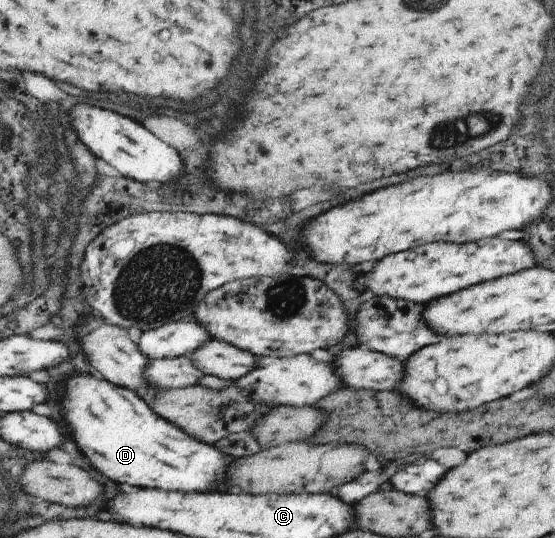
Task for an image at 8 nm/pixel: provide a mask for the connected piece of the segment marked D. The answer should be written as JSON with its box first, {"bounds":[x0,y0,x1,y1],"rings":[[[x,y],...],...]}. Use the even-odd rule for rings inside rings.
{"bounds":[62,373,233,491],"rings":[[[74,373],[75,375],[73,375],[73,377],[69,377],[69,379],[65,381],[67,405],[65,405],[65,401],[63,401],[62,412],[65,414],[65,407],[67,407],[67,421],[65,421],[65,423],[69,423],[69,425],[64,425],[64,427],[71,427],[79,449],[87,455],[89,461],[91,461],[91,465],[93,465],[97,471],[101,471],[103,475],[107,475],[109,479],[113,479],[113,481],[117,481],[117,483],[131,483],[131,485],[137,485],[137,487],[157,487],[157,489],[167,489],[167,491],[169,491],[169,489],[173,489],[173,491],[217,491],[217,485],[219,485],[221,481],[225,481],[228,465],[233,459],[217,445],[214,446],[213,444],[203,443],[186,431],[183,431],[180,427],[172,424],[169,420],[163,419],[163,417],[157,415],[151,407],[149,400],[143,399],[136,391],[115,385],[114,383],[108,382],[105,378],[97,379],[95,375],[89,373]]]}

